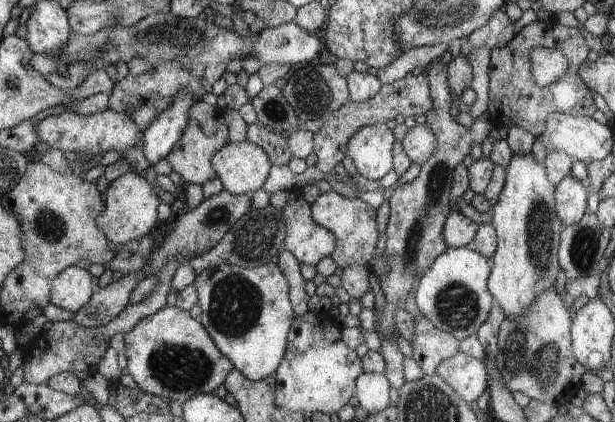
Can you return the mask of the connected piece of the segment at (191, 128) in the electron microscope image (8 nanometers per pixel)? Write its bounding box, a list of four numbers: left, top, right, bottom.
[165,100,229,186]

